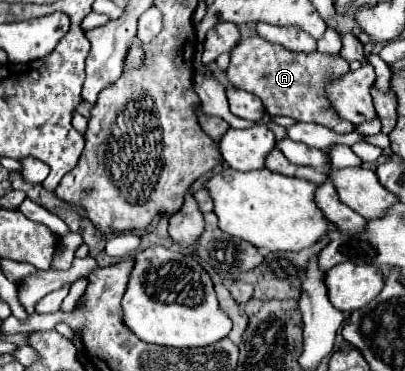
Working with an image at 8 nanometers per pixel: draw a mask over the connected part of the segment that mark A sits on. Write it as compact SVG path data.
M250 35L230 51L230 67L226 75L234 87L246 89L260 97L268 115L286 115L296 121L324 125L336 133L350 133L354 131L354 125L334 117L330 101L324 97L324 93L320 93L328 75L340 77L346 71L348 61L338 53L292 53L282 45L274 45L258 35Z

